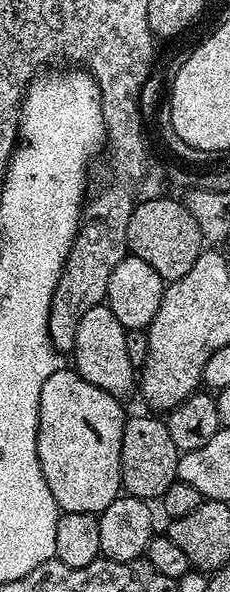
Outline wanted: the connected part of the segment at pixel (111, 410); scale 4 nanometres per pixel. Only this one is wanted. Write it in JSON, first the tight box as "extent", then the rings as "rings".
{"extent":[36,368,127,514],"rings":[[[63,368],[52,372],[48,380],[44,380],[44,388],[40,388],[40,408],[38,409],[38,439],[36,448],[40,456],[40,468],[44,472],[44,480],[48,480],[48,488],[52,488],[52,496],[56,500],[59,511],[71,514],[101,514],[108,504],[112,504],[122,490],[122,437],[127,411],[122,411],[123,403],[119,399],[108,396],[96,384],[88,384],[84,376],[80,376],[73,368]]]}

